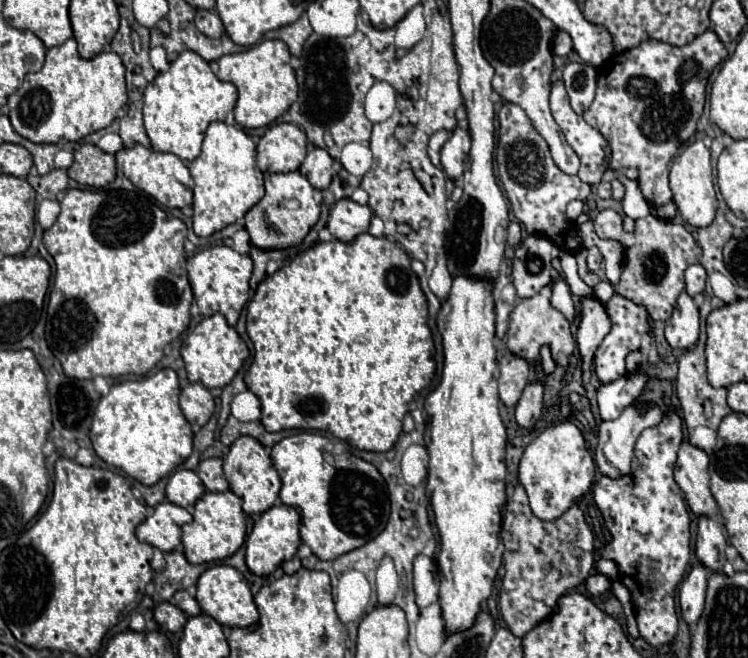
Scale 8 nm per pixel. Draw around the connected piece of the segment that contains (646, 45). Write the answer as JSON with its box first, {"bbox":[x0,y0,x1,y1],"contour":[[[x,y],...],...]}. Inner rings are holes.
{"bbox":[584,31,728,205],"contour":[[[706,31],[684,47],[674,47],[656,39],[642,41],[634,49],[616,53],[610,57],[610,63],[604,63],[598,69],[596,97],[586,109],[584,119],[608,141],[610,169],[636,167],[642,195],[654,205],[672,199],[668,163],[678,147],[696,133],[696,123],[704,109],[708,75],[726,59],[726,55],[728,51],[722,41],[718,41],[718,35]]]}

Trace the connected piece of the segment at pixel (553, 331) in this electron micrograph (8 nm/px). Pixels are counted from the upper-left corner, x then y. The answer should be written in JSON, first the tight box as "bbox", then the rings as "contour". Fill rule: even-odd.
{"bbox":[508,285,574,365],"contour":[[[546,285],[540,293],[536,293],[534,297],[528,299],[520,299],[514,307],[514,311],[510,313],[510,329],[508,329],[508,349],[518,355],[524,357],[526,361],[534,361],[540,357],[540,347],[542,345],[550,345],[552,349],[552,357],[558,365],[568,365],[568,357],[574,351],[574,337],[570,333],[570,323],[568,319],[556,311],[550,305],[550,285]]]}

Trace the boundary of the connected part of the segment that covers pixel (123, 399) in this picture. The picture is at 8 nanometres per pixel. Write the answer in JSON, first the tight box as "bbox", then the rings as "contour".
{"bbox":[90,369,192,485],"contour":[[[160,369],[150,377],[112,385],[110,393],[100,399],[90,427],[96,455],[142,485],[154,485],[170,475],[192,453],[192,429],[178,407],[178,395],[178,375],[172,369]]]}

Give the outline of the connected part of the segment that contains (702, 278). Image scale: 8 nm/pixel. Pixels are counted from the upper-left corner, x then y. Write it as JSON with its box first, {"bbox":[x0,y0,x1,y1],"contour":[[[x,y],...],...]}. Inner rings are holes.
{"bbox":[686,263,706,297],"contour":[[[700,263],[690,265],[686,269],[686,293],[694,297],[696,293],[702,293],[704,287],[706,287],[706,269]]]}

